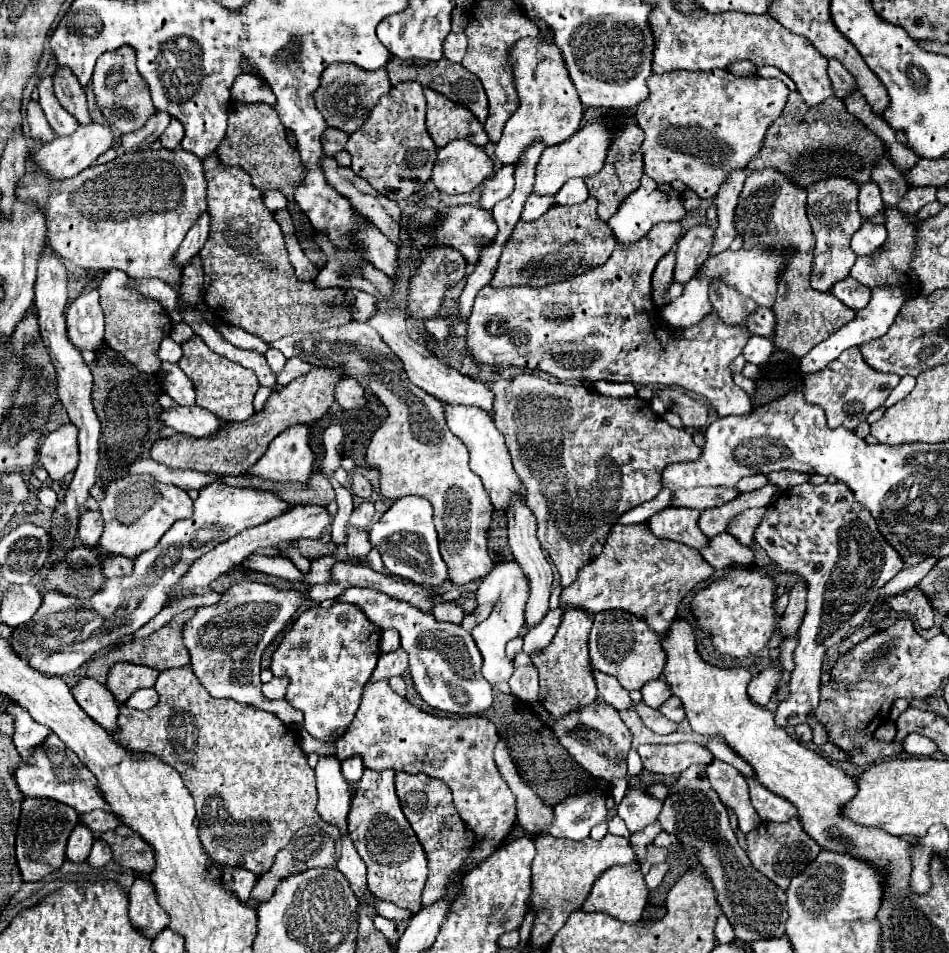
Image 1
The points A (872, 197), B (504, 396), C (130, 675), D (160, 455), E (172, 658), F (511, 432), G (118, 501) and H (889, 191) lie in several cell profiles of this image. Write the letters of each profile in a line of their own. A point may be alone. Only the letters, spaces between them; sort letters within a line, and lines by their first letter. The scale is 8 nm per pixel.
A
B F
C
D
E
G
H

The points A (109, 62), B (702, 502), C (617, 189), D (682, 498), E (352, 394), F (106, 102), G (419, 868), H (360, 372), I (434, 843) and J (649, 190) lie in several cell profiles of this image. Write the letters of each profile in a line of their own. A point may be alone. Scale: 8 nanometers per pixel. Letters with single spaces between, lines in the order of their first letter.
A F
B D
C
E
G
H
I
J

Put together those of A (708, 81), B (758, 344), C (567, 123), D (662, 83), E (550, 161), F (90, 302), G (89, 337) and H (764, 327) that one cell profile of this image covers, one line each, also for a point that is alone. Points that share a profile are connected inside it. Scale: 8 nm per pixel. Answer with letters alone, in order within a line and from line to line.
A D
B
C
E
F G
H

